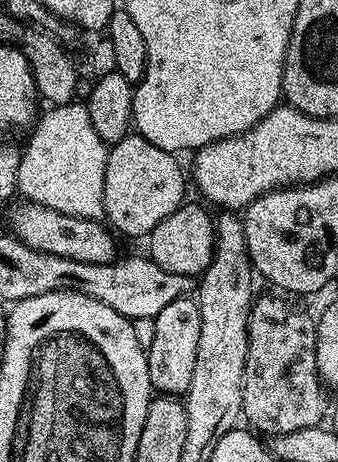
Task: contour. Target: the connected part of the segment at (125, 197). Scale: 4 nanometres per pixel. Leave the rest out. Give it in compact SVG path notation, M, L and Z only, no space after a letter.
M128 134L124 138L112 145L108 149L109 157L107 158L107 166L105 167L105 177L103 178L103 202L105 203L105 215L104 219L107 221L110 229L122 232L125 236L141 236L141 238L148 237L151 230L155 230L155 226L159 226L159 222L163 222L163 218L167 218L173 213L176 208L181 207L182 204L186 203L187 196L185 196L185 176L181 173L181 164L174 153L168 152L167 150L159 150L159 146L155 146L151 142L147 142L147 138L143 138L139 134Z

